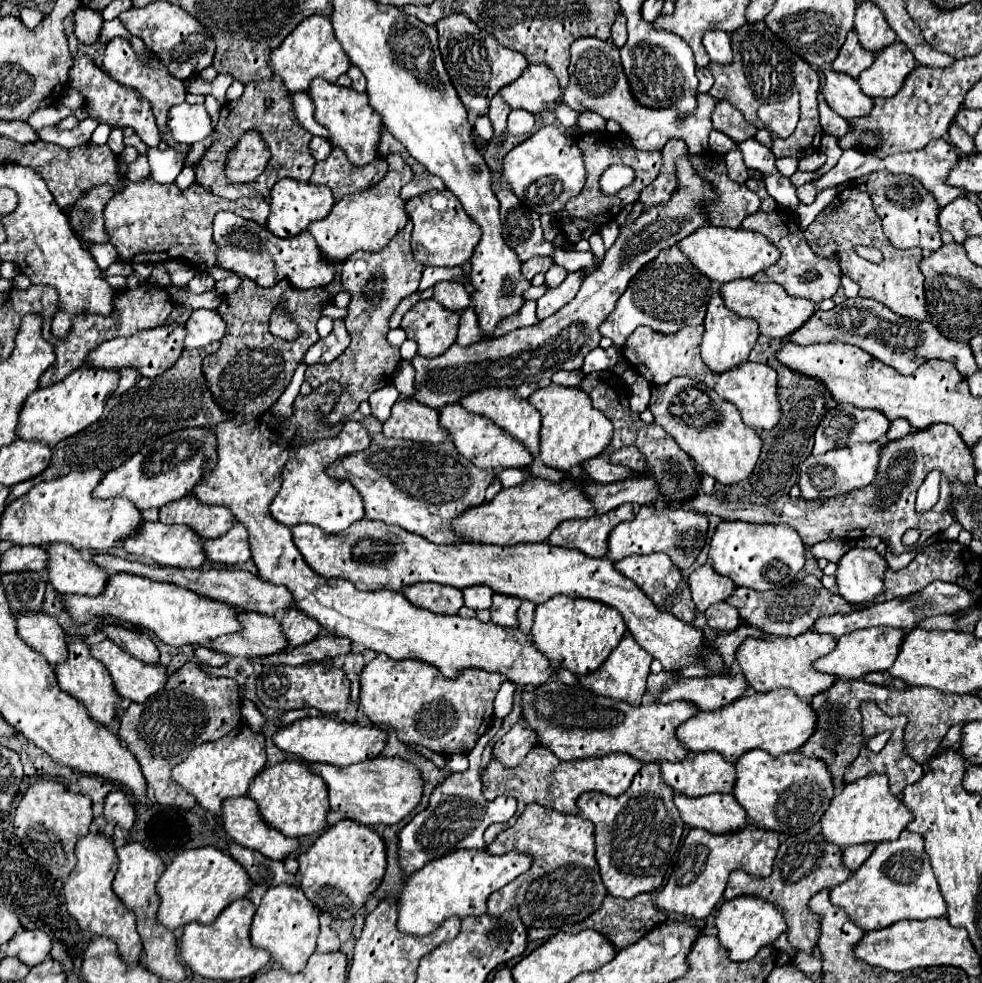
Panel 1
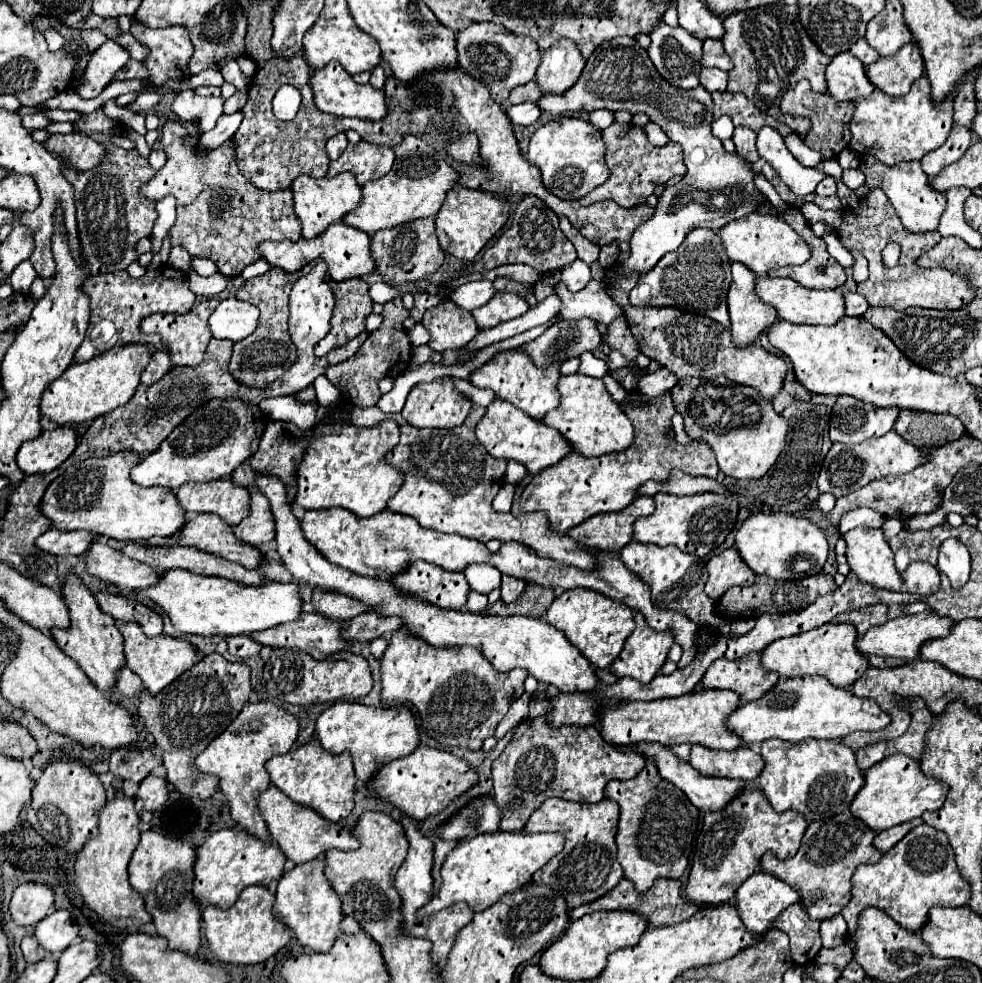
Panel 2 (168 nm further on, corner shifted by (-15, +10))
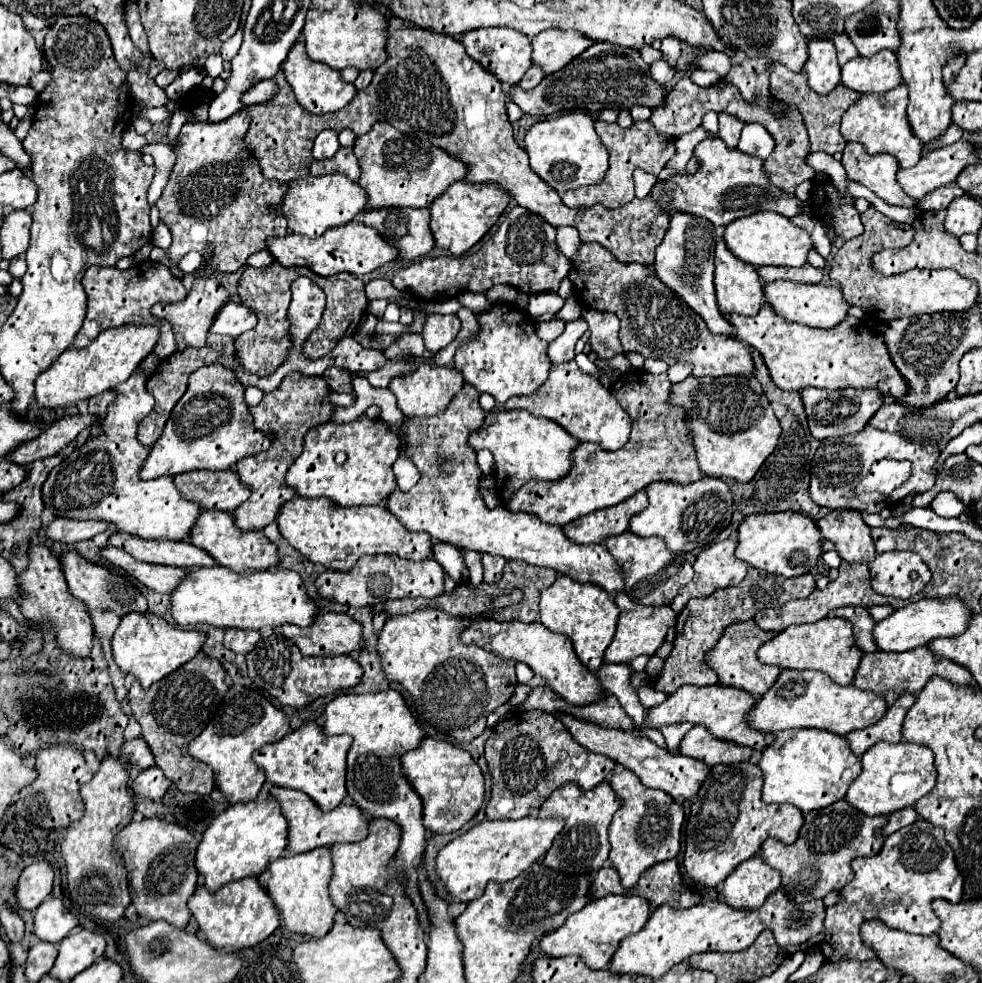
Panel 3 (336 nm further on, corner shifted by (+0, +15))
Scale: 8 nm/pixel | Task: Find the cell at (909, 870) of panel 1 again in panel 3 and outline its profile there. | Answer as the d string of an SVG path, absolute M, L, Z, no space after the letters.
M921 818L887 836L879 854L855 858L851 868L855 878L839 892L839 902L825 910L825 938L819 950L827 962L873 958L873 952L865 948L859 936L863 920L879 918L889 924L889 928L925 936L939 928L937 916L931 912L931 900L943 898L947 902L959 902L963 896L963 878L955 866L953 850L943 838L941 828Z

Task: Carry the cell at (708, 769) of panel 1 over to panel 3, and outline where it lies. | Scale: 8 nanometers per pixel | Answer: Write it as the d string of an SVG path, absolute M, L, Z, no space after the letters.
M693 726L685 738L681 740L681 754L697 758L707 766L717 764L739 764L751 760L751 750L747 746L739 746L733 742L723 742L711 736L711 732L703 726Z

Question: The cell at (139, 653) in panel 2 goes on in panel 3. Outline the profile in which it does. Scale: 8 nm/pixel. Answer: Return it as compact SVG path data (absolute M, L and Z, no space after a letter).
M129 612L121 618L121 624L113 634L113 658L121 672L135 676L143 688L149 688L153 682L161 680L169 672L177 670L181 664L185 664L189 658L193 658L201 650L203 642L205 634L169 626L163 618L149 612Z

